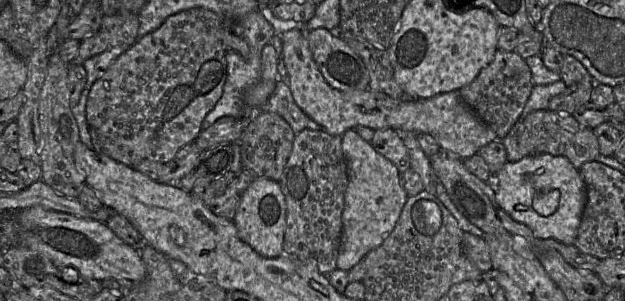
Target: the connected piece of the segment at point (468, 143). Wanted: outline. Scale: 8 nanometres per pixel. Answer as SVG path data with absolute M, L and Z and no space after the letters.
M298 28L274 35L271 43L286 67L287 84L296 104L323 130L342 136L357 126L395 131L411 131L432 135L441 149L465 160L479 152L486 144L497 140L496 133L483 123L462 101L457 91L450 91L426 99L398 100L369 89L340 91L332 88L324 79L306 40L305 32Z

